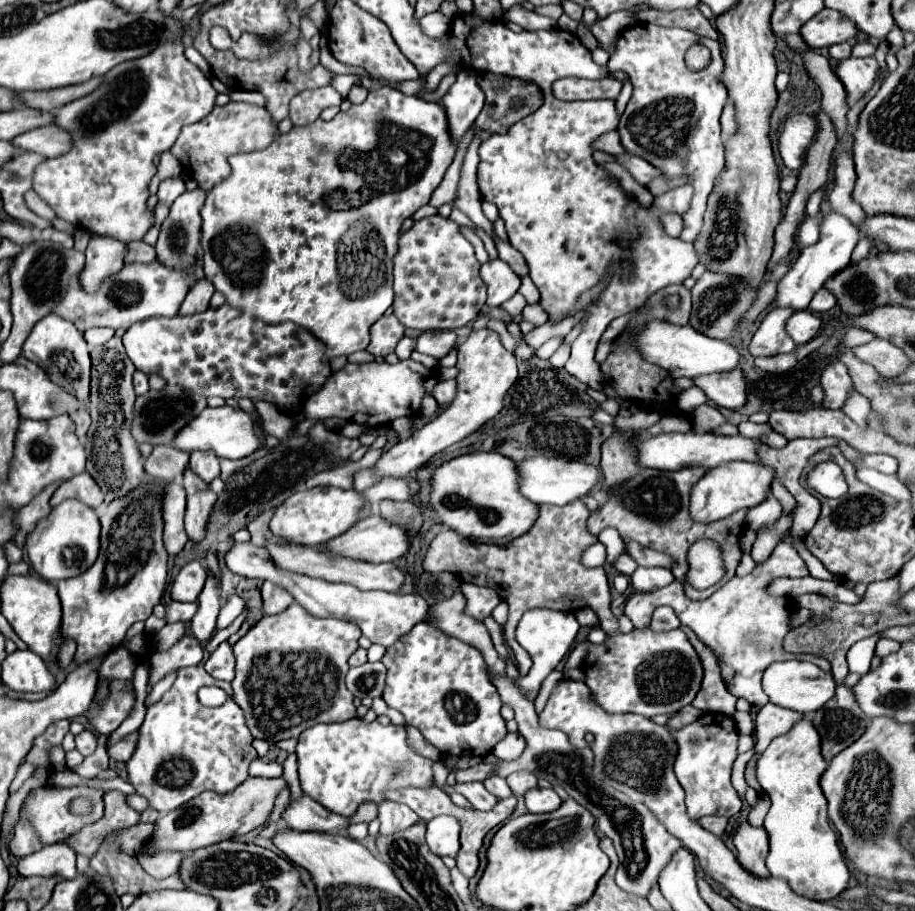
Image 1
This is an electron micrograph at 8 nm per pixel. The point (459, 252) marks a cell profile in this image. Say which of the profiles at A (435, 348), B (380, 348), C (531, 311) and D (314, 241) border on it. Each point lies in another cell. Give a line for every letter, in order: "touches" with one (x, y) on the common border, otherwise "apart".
A: touches (438, 329)
B: touches (399, 320)
C: apart
D: touches (392, 271)

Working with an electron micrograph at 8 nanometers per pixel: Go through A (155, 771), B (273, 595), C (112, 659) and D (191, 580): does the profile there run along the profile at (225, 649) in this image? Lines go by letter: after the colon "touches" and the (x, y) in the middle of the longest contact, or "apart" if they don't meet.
A: touches (213, 676)
B: apart
C: apart
D: apart

